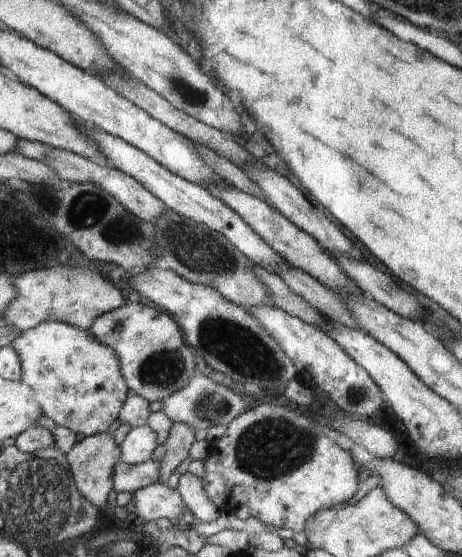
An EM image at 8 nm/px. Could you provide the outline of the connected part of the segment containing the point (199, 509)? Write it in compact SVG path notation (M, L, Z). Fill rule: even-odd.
M191 472L182 474L176 489L185 501L194 518L200 522L209 522L220 516L217 505L210 501L209 495L205 492L201 478Z

